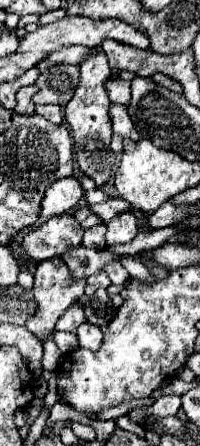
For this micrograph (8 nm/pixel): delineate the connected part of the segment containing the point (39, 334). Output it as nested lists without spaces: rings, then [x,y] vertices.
[[[50,258],[50,260],[42,260],[36,268],[36,274],[34,274],[34,288],[32,288],[32,294],[34,294],[34,300],[36,300],[36,312],[34,316],[28,318],[28,322],[24,324],[26,330],[30,330],[32,334],[36,334],[36,338],[40,338],[42,342],[54,334],[54,324],[58,320],[58,316],[76,300],[80,300],[84,296],[84,286],[86,282],[84,280],[72,280],[66,264],[60,260],[60,258]]]

